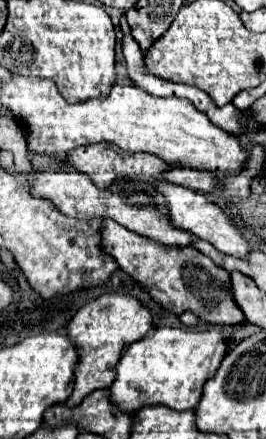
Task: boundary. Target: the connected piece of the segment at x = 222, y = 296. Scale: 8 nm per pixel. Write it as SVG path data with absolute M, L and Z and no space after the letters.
M102 219L100 237L100 247L116 259L118 267L124 273L132 275L138 283L142 283L144 289L152 293L154 301L158 301L174 315L180 315L182 311L190 309L208 323L236 325L244 321L244 315L236 307L230 293L228 271L218 267L210 257L202 255L194 247L166 247L154 239L132 233L110 219Z

